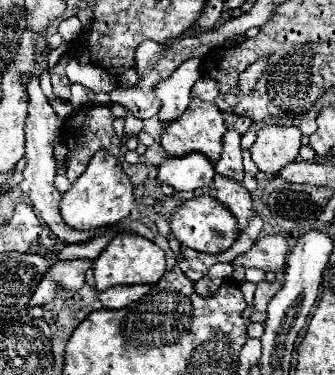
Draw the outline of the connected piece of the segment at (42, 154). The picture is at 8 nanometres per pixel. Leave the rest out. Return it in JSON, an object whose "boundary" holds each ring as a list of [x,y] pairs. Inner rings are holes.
{"boundary":[[[37,74],[27,80],[27,102],[29,102],[29,108],[27,108],[27,126],[25,126],[25,136],[27,136],[27,152],[25,152],[25,156],[27,156],[27,168],[23,172],[23,182],[19,184],[19,188],[31,198],[35,212],[45,220],[45,224],[65,244],[79,244],[83,240],[91,240],[91,236],[101,236],[111,226],[103,226],[103,228],[97,228],[97,230],[91,230],[91,232],[79,232],[75,228],[67,228],[67,224],[63,224],[63,218],[59,216],[61,192],[53,184],[55,170],[57,170],[55,156],[53,156],[53,142],[55,142],[55,138],[59,134],[59,118],[55,116],[53,108],[49,106],[47,98],[43,96]]]}

